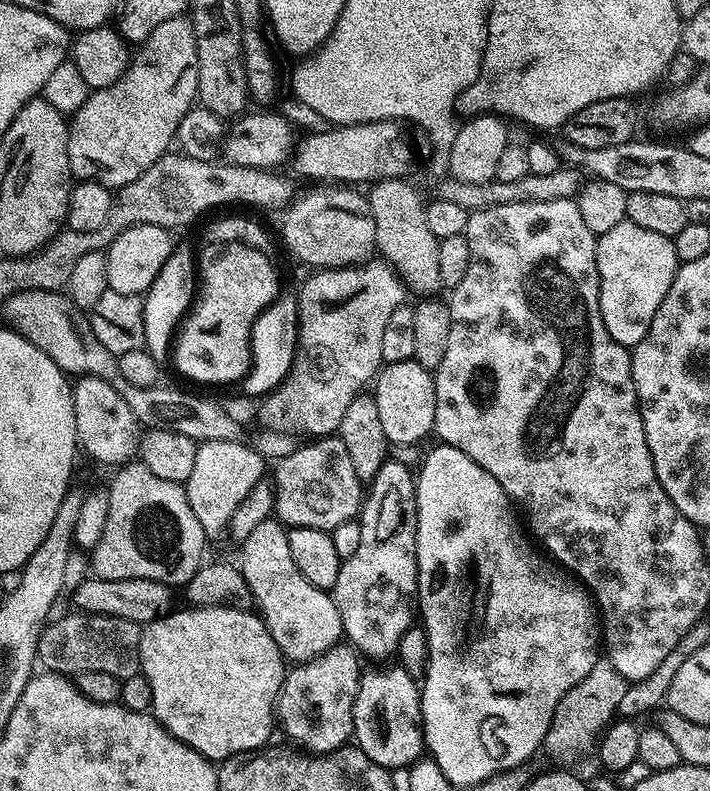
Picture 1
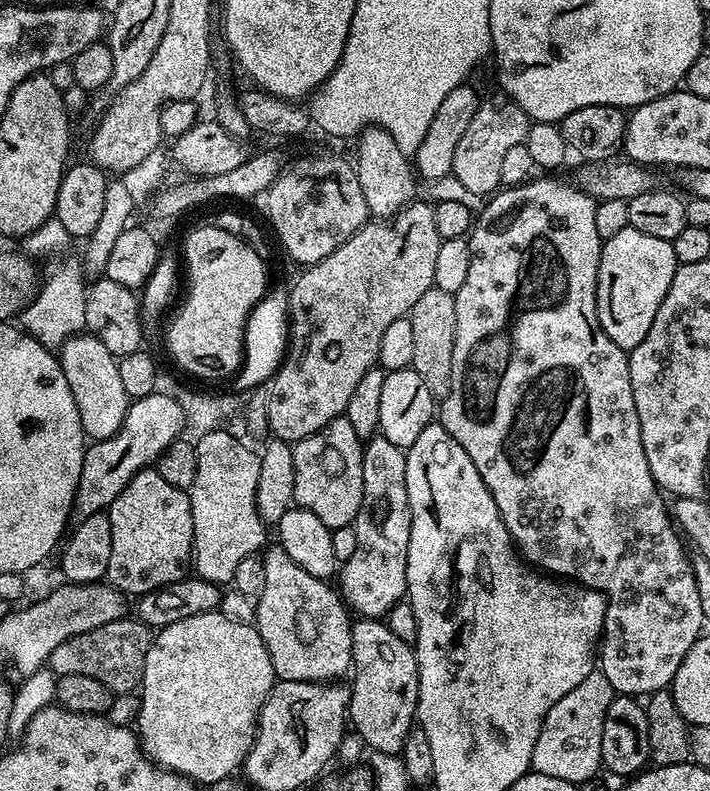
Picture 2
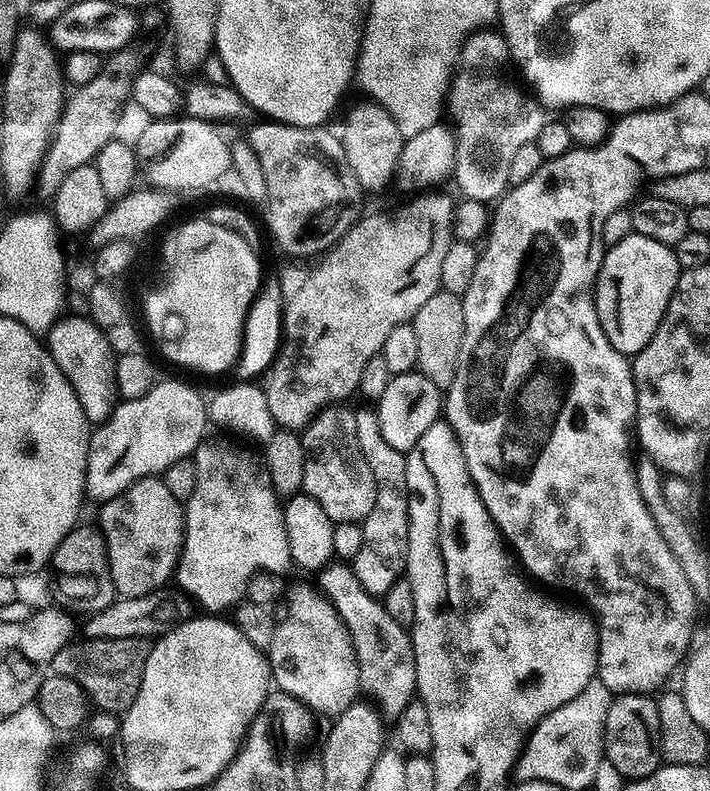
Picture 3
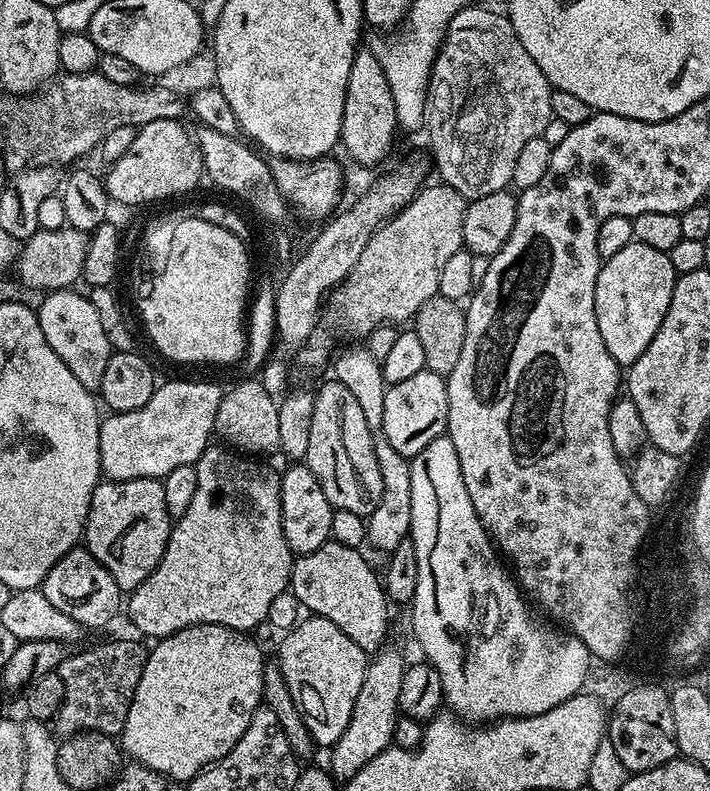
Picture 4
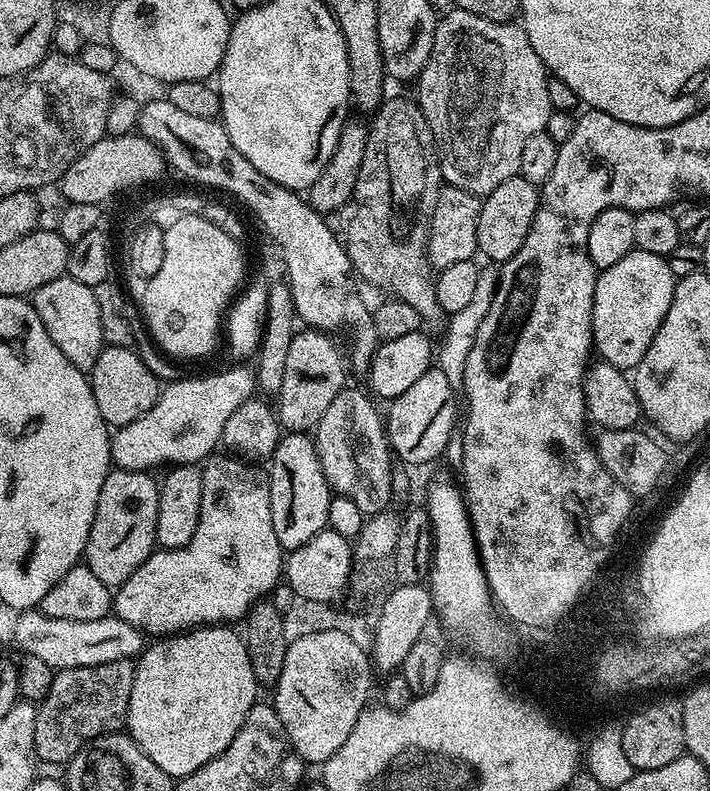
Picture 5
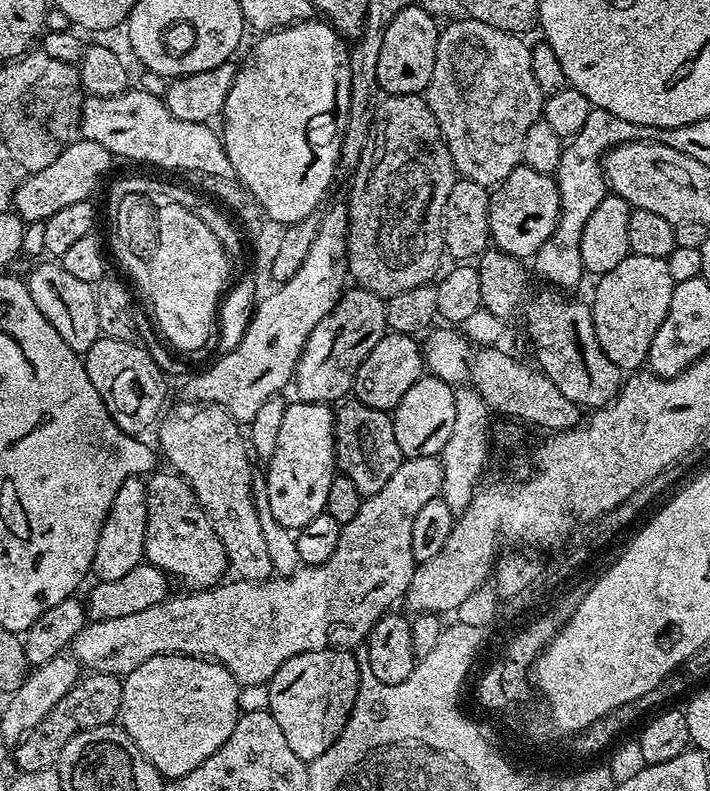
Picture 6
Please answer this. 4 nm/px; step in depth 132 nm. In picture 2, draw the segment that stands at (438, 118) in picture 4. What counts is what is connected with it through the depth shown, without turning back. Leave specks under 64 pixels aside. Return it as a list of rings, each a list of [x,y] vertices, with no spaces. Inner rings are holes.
[[[507,98],[500,100],[481,99],[474,118],[470,118],[470,126],[466,126],[466,134],[462,134],[462,142],[454,150],[452,159],[452,175],[474,194],[482,198],[495,193],[501,187],[502,161],[513,146],[524,142],[528,133],[528,115],[515,102]]]

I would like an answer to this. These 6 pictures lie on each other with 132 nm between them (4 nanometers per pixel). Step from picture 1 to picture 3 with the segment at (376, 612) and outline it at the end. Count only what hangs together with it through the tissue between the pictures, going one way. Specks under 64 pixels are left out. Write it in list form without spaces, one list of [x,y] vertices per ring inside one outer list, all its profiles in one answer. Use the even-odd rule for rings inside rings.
[[[357,407],[355,413],[354,427],[358,429],[358,446],[362,446],[362,458],[366,458],[366,462],[374,474],[376,493],[374,494],[374,510],[370,510],[368,517],[362,521],[362,550],[358,550],[358,554],[350,561],[350,567],[369,594],[377,598],[383,598],[386,590],[390,590],[390,586],[399,580],[406,570],[408,539],[410,538],[408,483],[406,482],[406,462],[408,458],[405,453],[394,450],[394,446],[390,446],[390,442],[386,442],[386,438],[382,438],[382,426],[378,422],[375,407]]]

